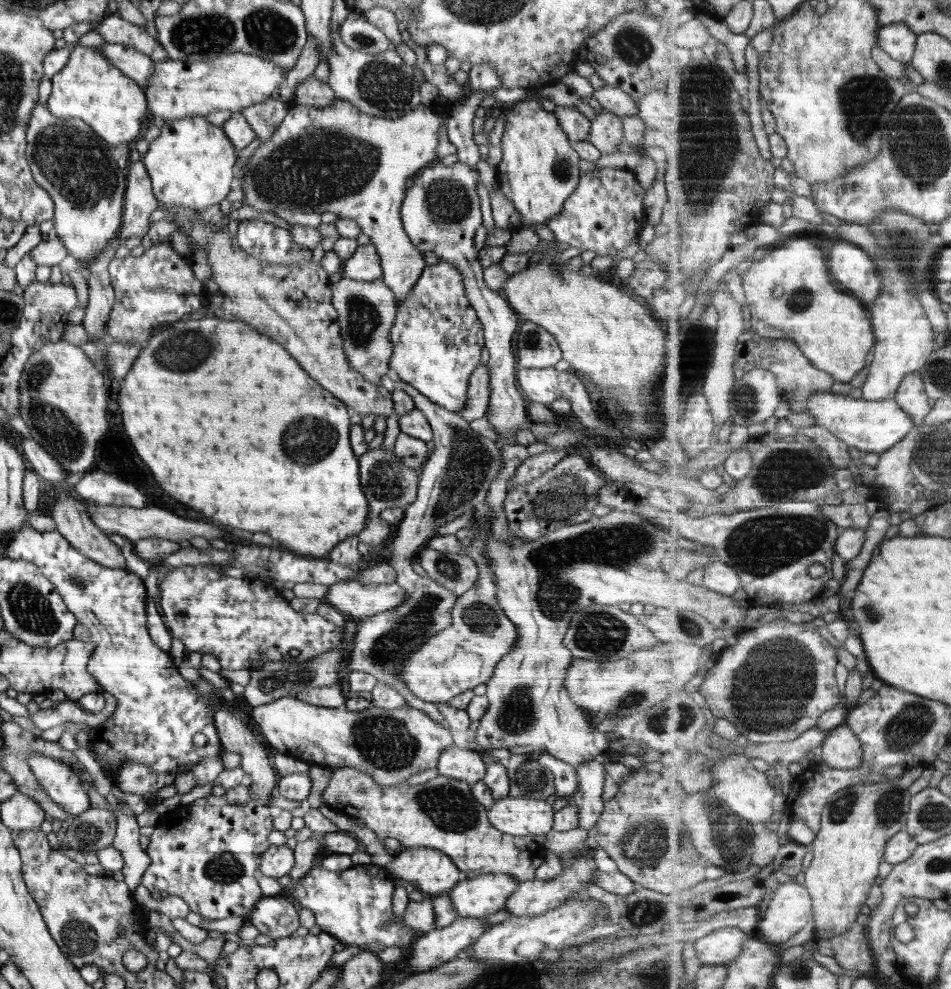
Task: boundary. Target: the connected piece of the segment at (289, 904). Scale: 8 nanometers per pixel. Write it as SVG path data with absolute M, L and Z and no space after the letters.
M262 897L254 911L247 916L247 922L256 926L260 934L272 939L295 935L300 927L298 907L295 901L278 897Z

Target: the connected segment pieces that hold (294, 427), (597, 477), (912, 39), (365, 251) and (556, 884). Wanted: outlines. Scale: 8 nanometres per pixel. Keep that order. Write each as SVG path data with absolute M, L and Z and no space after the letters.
M216 316L198 320L188 318L187 322L176 321L152 337L139 352L131 368L118 392L118 404L122 410L122 418L124 418L124 428L132 444L136 446L136 452L140 454L140 458L146 462L146 466L150 468L158 484L172 498L180 500L182 504L192 506L194 510L202 512L206 518L212 518L214 522L248 530L248 532L266 532L274 540L278 540L282 546L286 546L286 550L316 559L326 556L339 542L353 534L359 534L369 524L366 520L368 519L368 502L362 492L359 461L349 442L349 431L352 426L351 414L338 398L334 398L328 390L324 390L322 385L310 378L298 366L298 362L294 362L294 358L290 358L290 354L282 350L278 342L258 334L252 326L246 326L244 322L224 322Z
M567 455L558 464L550 467L538 478L532 479L528 484L509 487L504 503L506 519L513 536L528 541L538 540L543 534L558 530L558 528L587 522L593 517L592 509L598 507L597 496L599 490L607 484L607 479L602 473L596 474L592 465L580 456Z
M903 22L883 26L880 34L880 45L894 58L911 63L918 52L918 40L921 38L917 31Z
M372 243L360 245L350 258L342 262L342 276L366 282L383 278L380 259L378 251Z
M592 845L590 850L582 851L572 858L572 866L564 867L562 874L556 876L554 880L532 880L532 882L522 882L517 890L506 900L504 910L509 914L509 918L520 918L520 916L540 916L546 914L554 908L558 908L578 891L584 891L587 884L592 883L592 875L595 872L594 854L596 846Z

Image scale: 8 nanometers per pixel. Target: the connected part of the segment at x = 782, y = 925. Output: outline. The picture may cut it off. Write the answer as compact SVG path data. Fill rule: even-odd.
M782 884L772 898L758 930L764 940L772 943L788 942L815 921L815 901L804 884Z

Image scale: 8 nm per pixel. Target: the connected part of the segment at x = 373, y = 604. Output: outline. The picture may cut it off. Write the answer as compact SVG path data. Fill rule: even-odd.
M338 581L329 585L323 601L342 613L348 612L358 621L400 606L407 596L397 582L360 584L358 581Z

